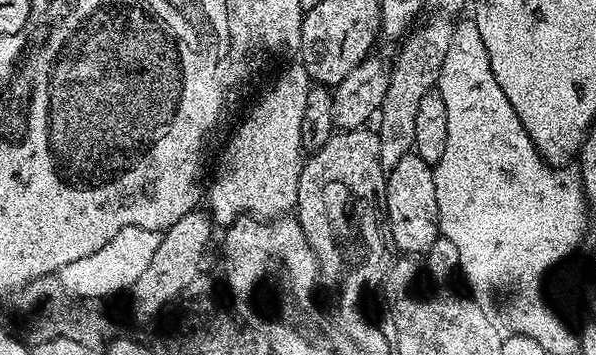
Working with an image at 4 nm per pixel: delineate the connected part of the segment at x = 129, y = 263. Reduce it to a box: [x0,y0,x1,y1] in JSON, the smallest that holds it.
[57,228,161,300]

